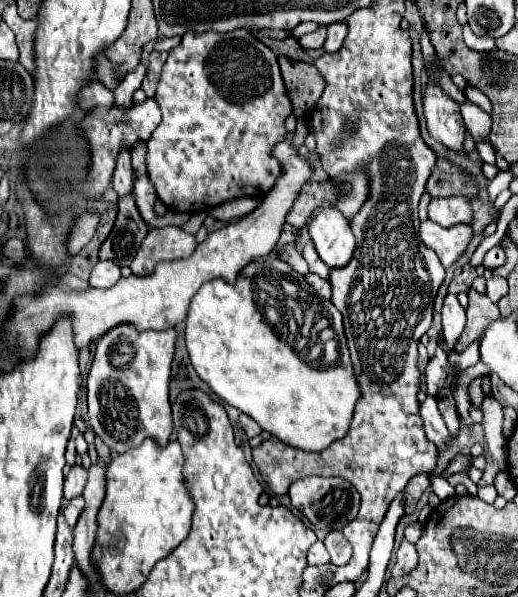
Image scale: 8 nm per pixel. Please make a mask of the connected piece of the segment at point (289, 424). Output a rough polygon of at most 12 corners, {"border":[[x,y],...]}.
{"border":[[233,285],[199,289],[191,363],[225,403],[301,451],[347,435],[361,395],[345,339],[315,371]]}

